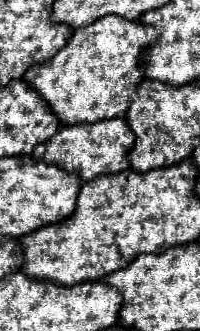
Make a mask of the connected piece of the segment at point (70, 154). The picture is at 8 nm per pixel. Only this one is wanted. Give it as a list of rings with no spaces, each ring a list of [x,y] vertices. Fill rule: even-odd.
[[[124,117],[106,119],[98,123],[84,123],[84,125],[64,125],[50,141],[40,143],[34,149],[34,157],[46,163],[56,163],[66,171],[78,171],[82,181],[92,181],[102,173],[118,173],[130,167],[128,153],[132,149],[134,133],[128,127]]]

